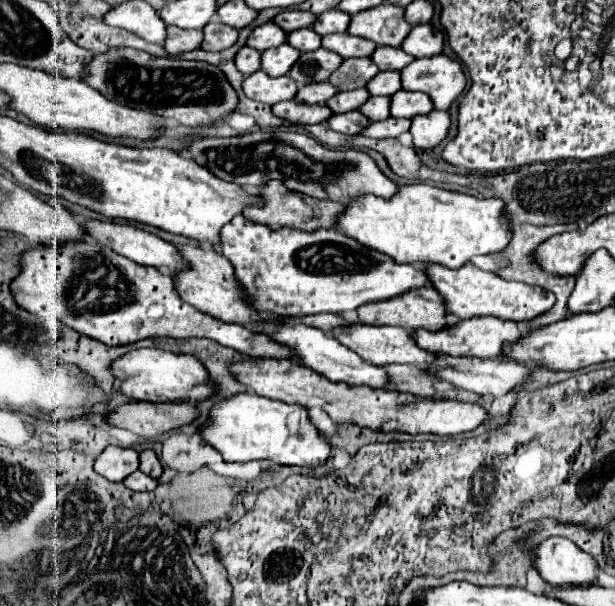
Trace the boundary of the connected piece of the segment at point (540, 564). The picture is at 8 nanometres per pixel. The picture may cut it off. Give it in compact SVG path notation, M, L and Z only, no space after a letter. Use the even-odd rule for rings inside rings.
M550 536L532 548L526 540L518 540L518 546L532 554L532 566L552 586L596 582L598 564L594 558L564 536Z

